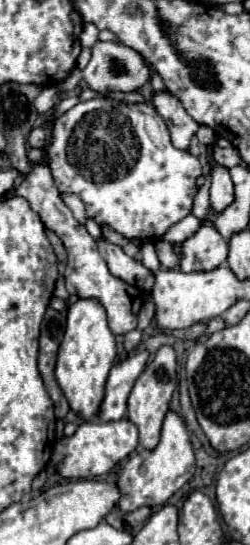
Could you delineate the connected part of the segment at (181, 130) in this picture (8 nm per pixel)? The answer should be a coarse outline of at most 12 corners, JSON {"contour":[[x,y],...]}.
{"contour":[[155,93],[153,105],[169,127],[171,143],[187,151],[199,129],[171,93]]}

